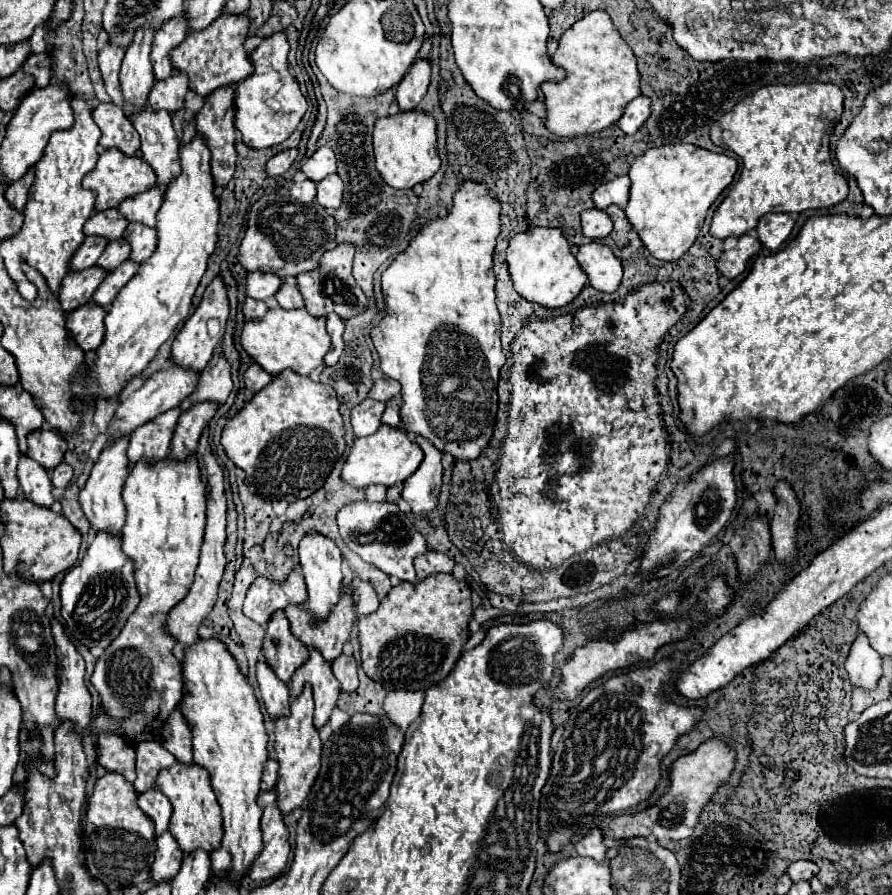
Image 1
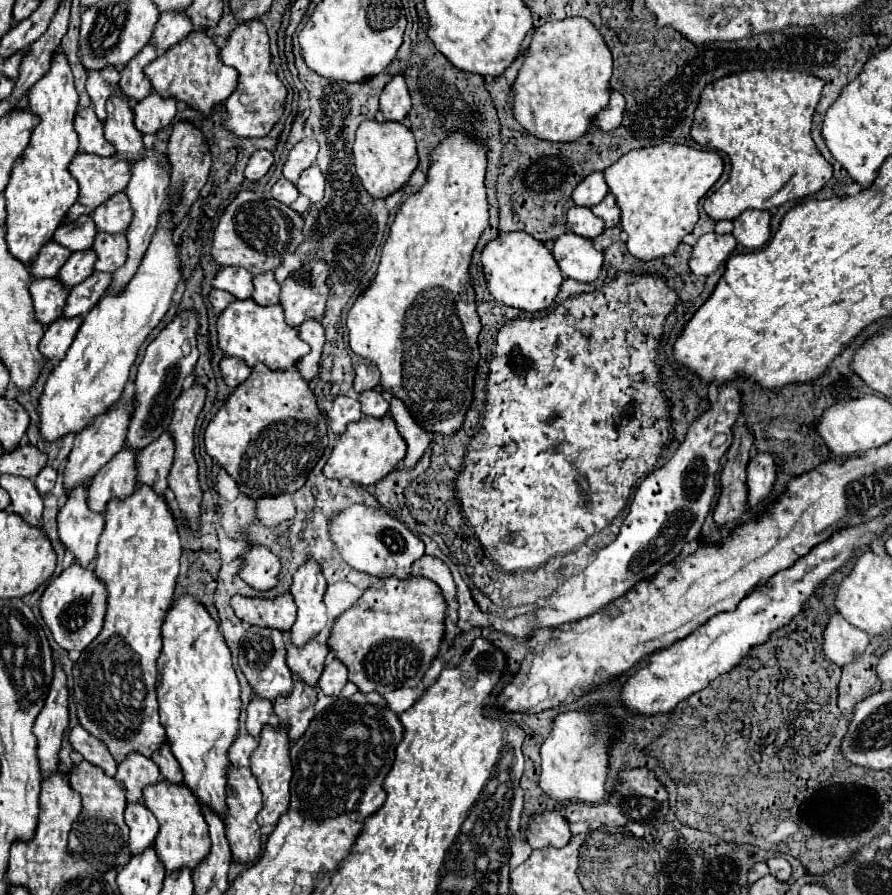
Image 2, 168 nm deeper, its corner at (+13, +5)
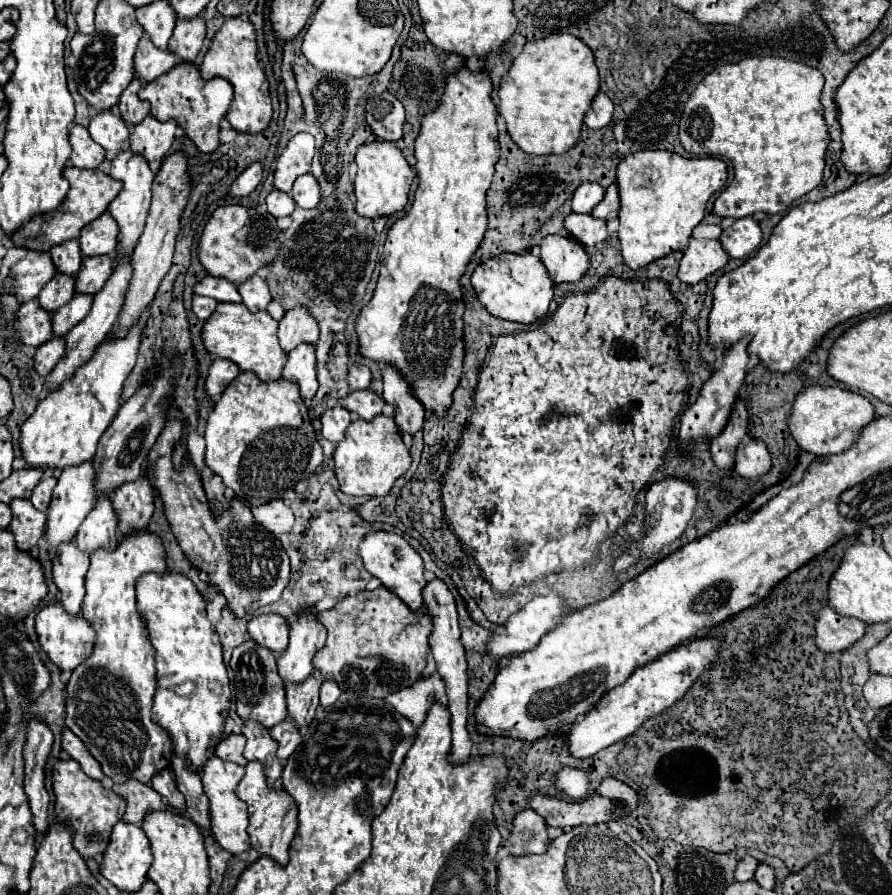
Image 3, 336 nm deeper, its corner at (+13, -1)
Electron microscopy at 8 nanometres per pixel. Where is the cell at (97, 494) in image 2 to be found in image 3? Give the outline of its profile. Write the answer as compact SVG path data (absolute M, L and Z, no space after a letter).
M100 495L90 515L86 515L86 519L82 521L82 527L78 529L78 535L76 535L78 547L88 553L94 553L100 547L114 549L118 543L116 529L118 529L118 517L116 517L112 499L110 495Z

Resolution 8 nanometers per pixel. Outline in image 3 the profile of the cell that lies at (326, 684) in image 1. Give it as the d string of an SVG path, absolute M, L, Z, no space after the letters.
M290 717L284 719L282 723L274 725L270 729L270 735L278 741L278 757L280 759L288 759L292 755L292 751L302 743L302 735L298 731L298 727L294 727L294 723L290 723Z

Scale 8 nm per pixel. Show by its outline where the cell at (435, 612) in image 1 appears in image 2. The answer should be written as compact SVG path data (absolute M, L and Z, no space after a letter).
M422 577L378 579L348 611L344 611L334 621L328 635L328 649L348 667L348 681L360 691L378 691L384 695L398 687L414 687L422 681L422 675L440 649L444 635L444 615L446 601L434 581L426 581Z

